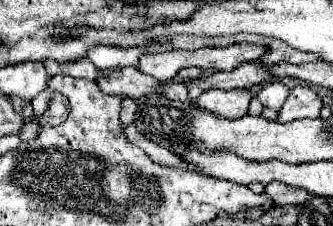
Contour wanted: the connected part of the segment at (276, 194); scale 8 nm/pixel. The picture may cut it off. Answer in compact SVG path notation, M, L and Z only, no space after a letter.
M273 182L269 186L265 186L265 192L271 196L275 206L287 206L287 204L303 204L305 198L309 198L311 194L307 190L301 188L291 188L279 182Z

